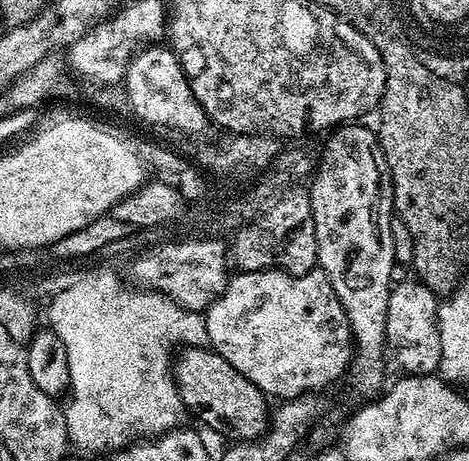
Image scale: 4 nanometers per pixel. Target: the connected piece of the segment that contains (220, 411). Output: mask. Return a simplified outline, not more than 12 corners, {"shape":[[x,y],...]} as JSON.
{"shape":[[207,347],[174,358],[179,397],[232,442],[269,428],[268,398]]}

